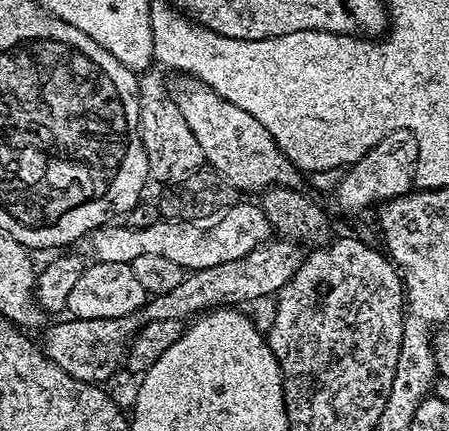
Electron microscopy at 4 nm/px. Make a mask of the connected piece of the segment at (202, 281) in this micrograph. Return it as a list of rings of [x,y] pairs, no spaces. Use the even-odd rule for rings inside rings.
[[[270,239],[264,245],[255,247],[255,251],[251,251],[243,259],[231,259],[227,263],[219,263],[219,267],[192,270],[185,276],[183,283],[179,283],[179,287],[171,287],[171,291],[150,296],[131,315],[115,319],[73,317],[69,321],[59,322],[58,325],[50,324],[44,330],[43,352],[60,369],[67,371],[67,375],[80,381],[105,383],[116,371],[117,364],[126,360],[129,342],[146,323],[159,319],[185,321],[216,307],[241,307],[244,306],[244,301],[257,301],[260,297],[269,296],[272,298],[292,281],[303,260],[301,249],[300,244],[289,239]]]

